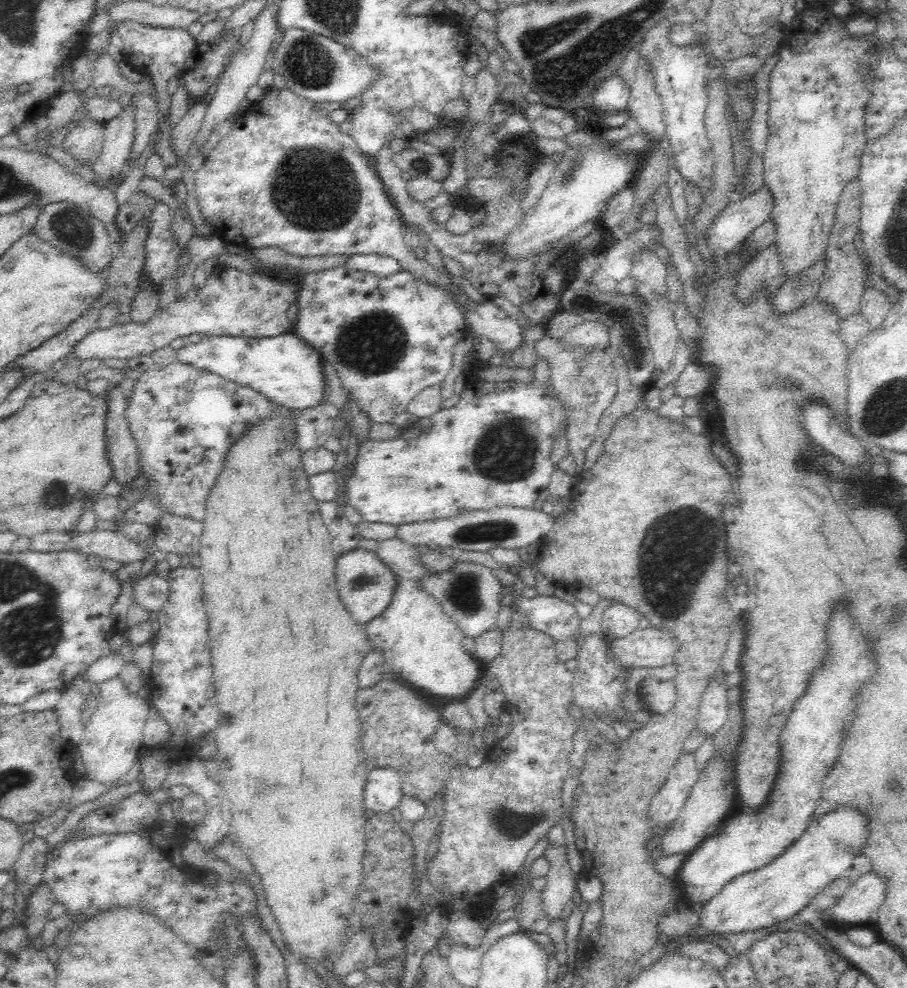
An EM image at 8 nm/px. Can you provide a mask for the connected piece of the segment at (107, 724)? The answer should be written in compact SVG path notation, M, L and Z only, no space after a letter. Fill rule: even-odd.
M119 676L97 684L94 692L98 695L98 705L94 708L93 713L85 718L85 731L78 744L78 749L81 752L81 759L89 778L98 780L112 789L112 784L116 784L120 778L128 773L144 750L143 730L148 710L150 710L150 703L145 698L144 693L130 692Z

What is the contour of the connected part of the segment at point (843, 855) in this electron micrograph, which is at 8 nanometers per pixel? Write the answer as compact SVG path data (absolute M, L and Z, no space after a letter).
M852 806L834 810L822 820L810 822L808 830L770 864L736 876L702 906L697 925L714 934L732 934L772 927L792 918L822 889L848 868L866 844L866 820Z

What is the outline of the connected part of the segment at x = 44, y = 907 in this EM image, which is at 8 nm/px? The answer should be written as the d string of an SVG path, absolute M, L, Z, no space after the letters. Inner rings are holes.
M44 882L37 884L36 891L29 896L27 904L28 923L26 933L28 937L39 937L47 923L50 908L57 903L51 888Z

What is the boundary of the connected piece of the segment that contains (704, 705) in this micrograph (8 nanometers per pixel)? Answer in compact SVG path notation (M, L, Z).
M712 678L702 695L697 727L701 728L707 737L713 736L726 724L729 706L726 688L720 685L717 678Z

